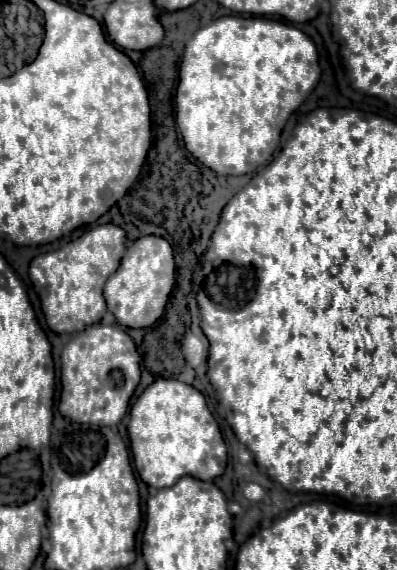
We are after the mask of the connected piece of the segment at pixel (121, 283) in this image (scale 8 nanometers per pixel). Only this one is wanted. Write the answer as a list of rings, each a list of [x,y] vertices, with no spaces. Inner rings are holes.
[[[154,235],[136,239],[126,249],[118,271],[110,275],[104,285],[104,299],[116,323],[130,329],[144,329],[156,323],[174,287],[174,269],[174,255],[168,241]]]

